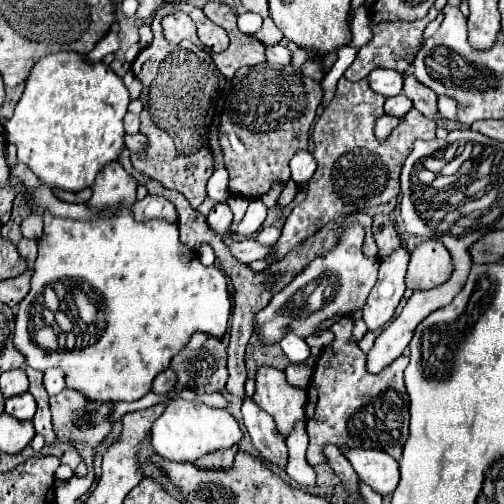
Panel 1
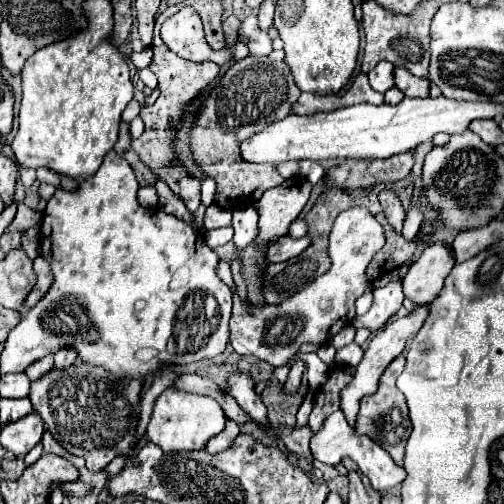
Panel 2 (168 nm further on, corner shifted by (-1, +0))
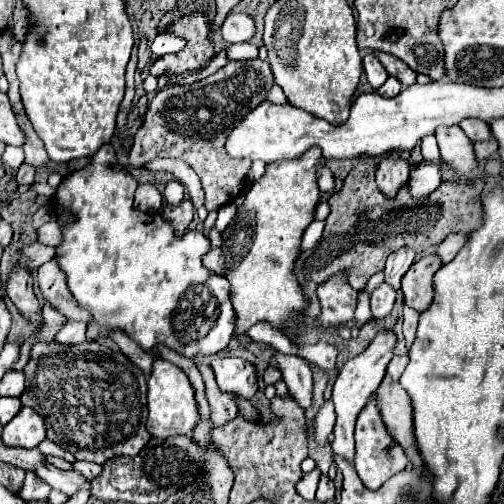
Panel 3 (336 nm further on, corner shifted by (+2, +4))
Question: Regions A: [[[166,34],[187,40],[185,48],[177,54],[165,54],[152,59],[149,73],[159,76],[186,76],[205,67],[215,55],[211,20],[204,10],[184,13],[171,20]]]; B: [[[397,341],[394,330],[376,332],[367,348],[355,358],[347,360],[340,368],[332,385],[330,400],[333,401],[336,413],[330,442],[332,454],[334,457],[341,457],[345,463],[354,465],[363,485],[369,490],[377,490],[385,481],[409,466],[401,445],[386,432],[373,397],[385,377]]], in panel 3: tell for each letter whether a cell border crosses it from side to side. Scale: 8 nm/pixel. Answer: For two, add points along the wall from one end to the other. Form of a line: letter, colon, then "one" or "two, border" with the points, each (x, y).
A: one
B: two, border (372, 395), (362, 407), (355, 420), (353, 431), (354, 464)

